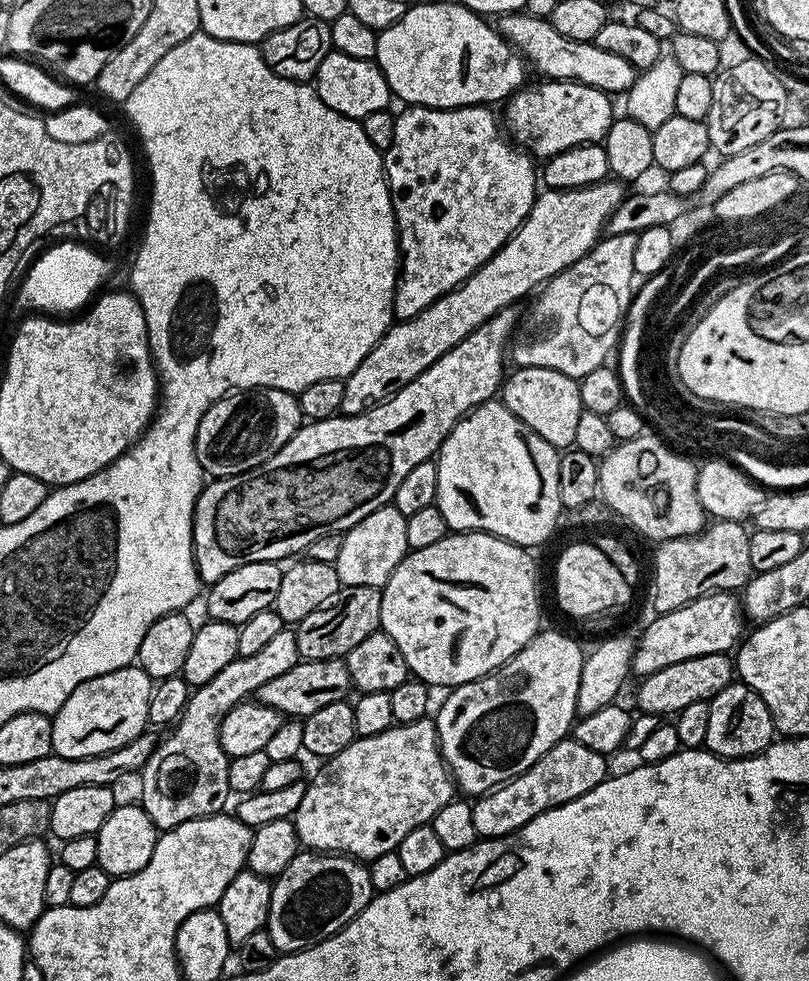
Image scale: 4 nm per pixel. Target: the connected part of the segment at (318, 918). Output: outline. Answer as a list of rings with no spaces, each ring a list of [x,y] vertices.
[[[301,850],[296,853],[290,866],[286,866],[286,870],[275,877],[266,931],[270,934],[277,953],[301,952],[339,934],[372,901],[373,895],[370,874],[361,861],[343,854]]]

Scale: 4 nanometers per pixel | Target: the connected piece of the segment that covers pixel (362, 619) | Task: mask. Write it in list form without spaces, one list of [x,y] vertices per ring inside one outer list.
[[[354,586],[353,588],[341,587],[338,594],[334,594],[334,598],[330,598],[330,602],[326,602],[318,610],[314,610],[311,614],[306,614],[306,618],[302,618],[300,624],[295,625],[294,631],[298,638],[298,654],[301,660],[335,660],[337,658],[347,657],[350,650],[354,650],[354,646],[358,646],[358,642],[362,642],[362,638],[370,638],[370,634],[374,634],[380,628],[380,619],[382,618],[382,591],[374,586]]]

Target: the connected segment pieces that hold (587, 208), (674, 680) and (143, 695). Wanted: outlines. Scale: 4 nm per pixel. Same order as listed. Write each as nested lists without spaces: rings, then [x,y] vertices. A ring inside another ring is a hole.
[[[609,178],[584,188],[541,191],[522,226],[473,276],[414,318],[396,320],[384,331],[384,337],[344,380],[340,412],[346,416],[366,412],[402,390],[402,386],[418,378],[422,370],[438,362],[446,350],[458,346],[462,338],[478,330],[494,314],[513,307],[515,300],[522,299],[527,292],[535,293],[552,277],[581,260],[601,239],[612,212],[626,199],[624,188],[621,181]]]
[[[722,652],[702,654],[698,658],[686,658],[682,662],[674,662],[674,666],[666,666],[666,670],[658,670],[643,677],[639,681],[640,689],[636,692],[636,704],[640,707],[641,713],[668,718],[690,706],[690,702],[712,700],[733,682],[734,660],[731,655]]]
[[[139,666],[119,668],[110,674],[82,682],[82,686],[78,686],[74,694],[70,694],[70,698],[66,698],[66,702],[62,702],[62,706],[52,716],[53,753],[62,758],[86,758],[126,746],[149,727],[148,711],[153,687],[153,680]]]

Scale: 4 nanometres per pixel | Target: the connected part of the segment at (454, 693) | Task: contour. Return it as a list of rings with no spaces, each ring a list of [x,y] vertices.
[[[541,630],[537,632],[536,637],[522,649],[518,654],[514,654],[514,658],[510,658],[501,668],[482,677],[481,680],[471,680],[465,684],[459,684],[457,688],[451,689],[447,693],[448,696],[440,704],[436,716],[434,712],[434,723],[436,726],[436,737],[440,743],[440,757],[443,758],[445,766],[448,767],[448,773],[452,776],[455,787],[460,788],[465,797],[479,798],[486,792],[492,791],[505,784],[507,780],[513,780],[518,774],[522,774],[526,770],[530,770],[530,766],[534,766],[534,762],[538,762],[538,758],[542,758],[542,754],[546,754],[546,750],[553,748],[558,741],[565,739],[573,731],[574,721],[577,719],[576,703],[578,702],[578,678],[582,678],[582,666],[584,665],[585,649],[580,649],[580,644],[576,640],[571,640],[564,632],[547,632]]]

